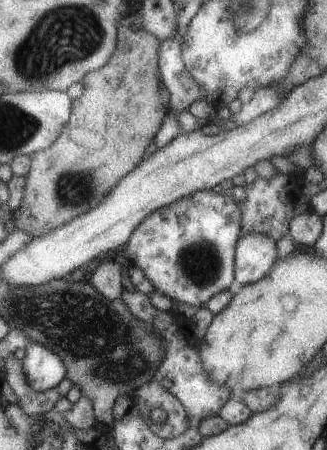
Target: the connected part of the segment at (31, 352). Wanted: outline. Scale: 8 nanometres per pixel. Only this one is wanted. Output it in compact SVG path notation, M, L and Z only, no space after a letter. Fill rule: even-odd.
M40 344L25 348L25 357L21 364L26 381L34 391L40 393L57 387L66 375L65 365L58 355Z

